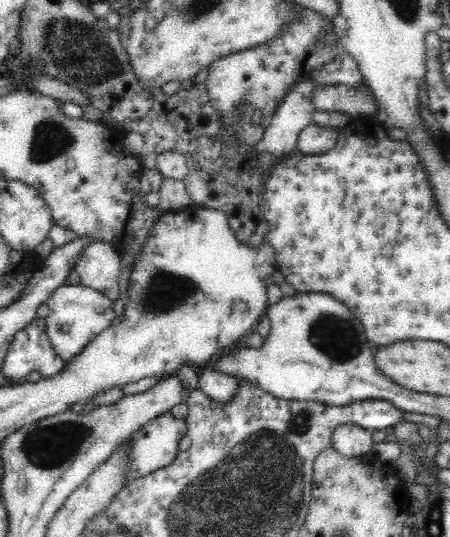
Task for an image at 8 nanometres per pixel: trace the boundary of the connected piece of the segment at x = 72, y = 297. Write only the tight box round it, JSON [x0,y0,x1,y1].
[45,285,117,363]

